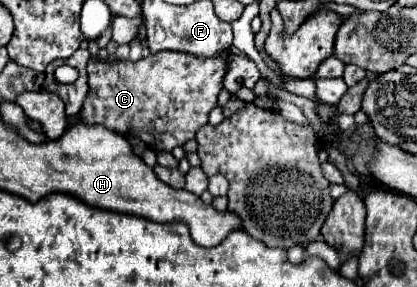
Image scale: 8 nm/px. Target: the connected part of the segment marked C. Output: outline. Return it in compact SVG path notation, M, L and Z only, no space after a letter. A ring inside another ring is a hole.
M230 50L220 52L212 58L200 58L186 52L158 52L150 54L138 62L96 62L90 58L88 64L88 86L90 92L80 110L80 118L86 124L102 124L118 134L134 134L142 138L152 150L172 150L192 140L196 132L208 124L208 114L218 106L218 94L222 90L222 80L228 70Z

